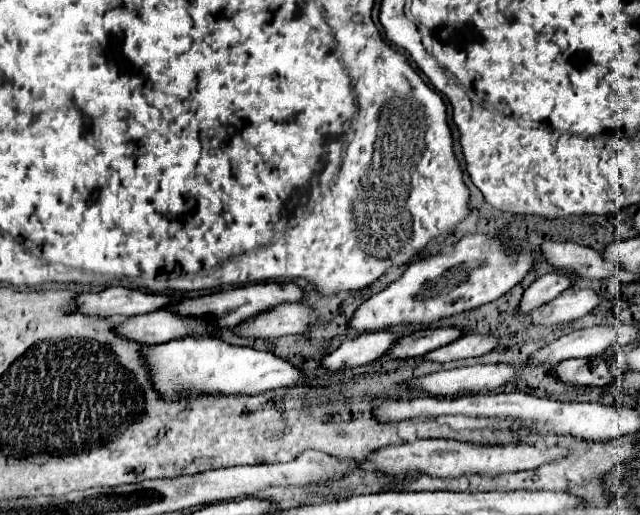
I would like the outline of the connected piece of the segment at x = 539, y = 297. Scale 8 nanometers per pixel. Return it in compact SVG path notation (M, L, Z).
M553 272L537 278L521 298L521 312L529 314L533 308L547 304L549 300L557 298L563 290L567 290L571 284L573 284L573 276L565 272Z

